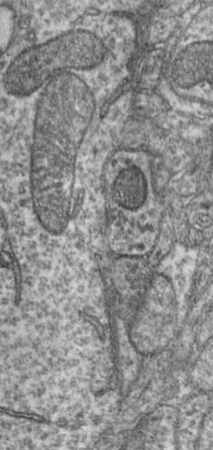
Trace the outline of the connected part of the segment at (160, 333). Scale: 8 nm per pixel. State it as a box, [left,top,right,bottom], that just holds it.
[130,273,178,356]

